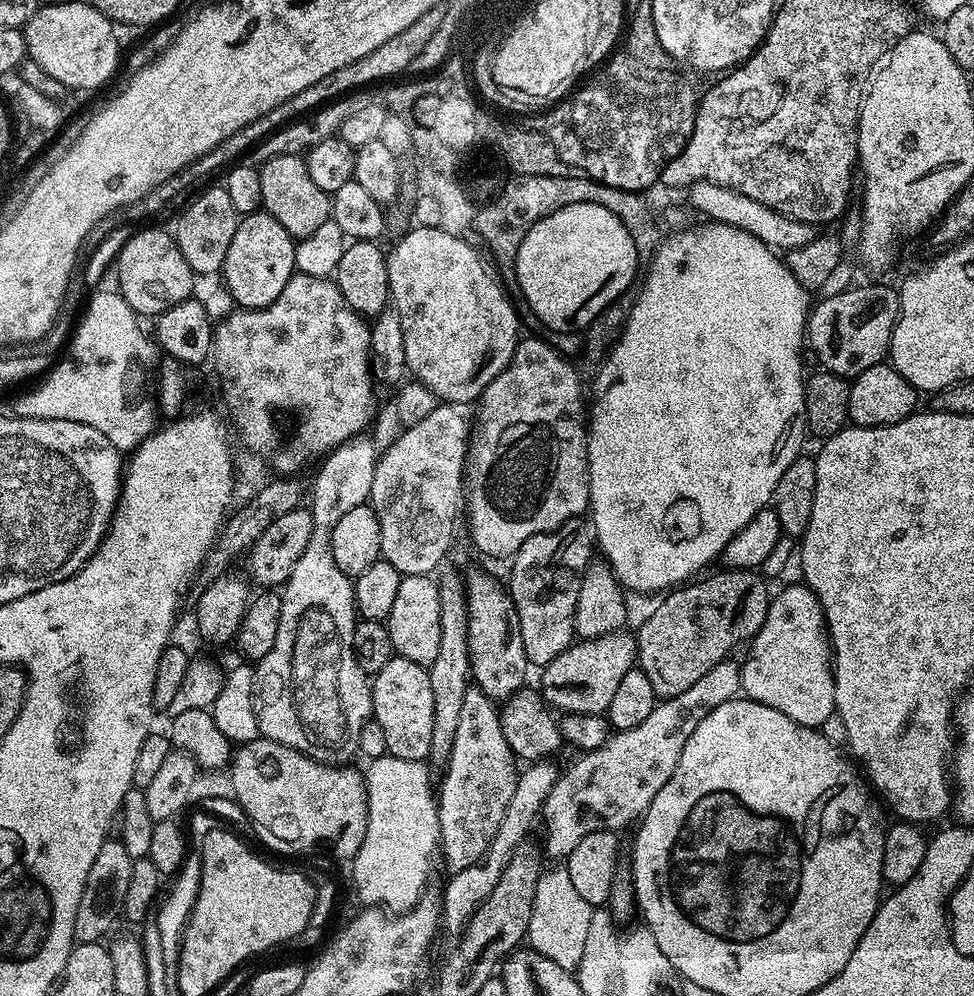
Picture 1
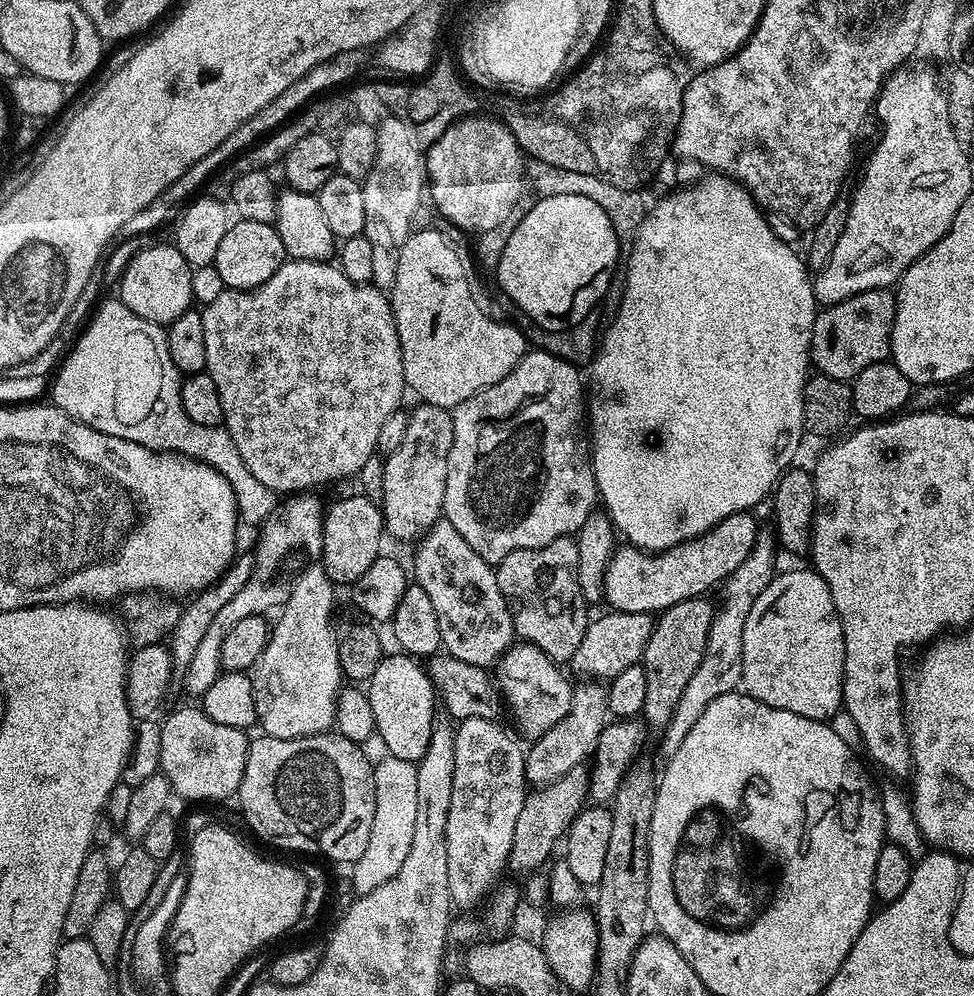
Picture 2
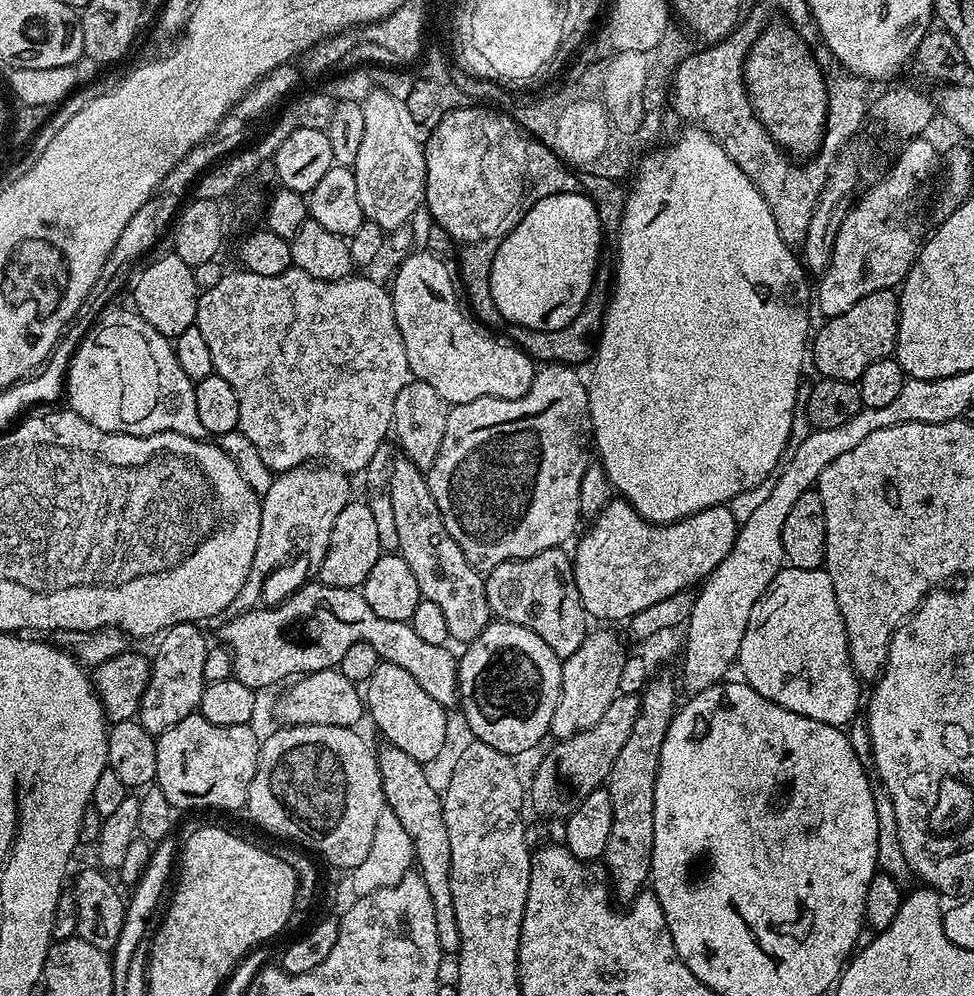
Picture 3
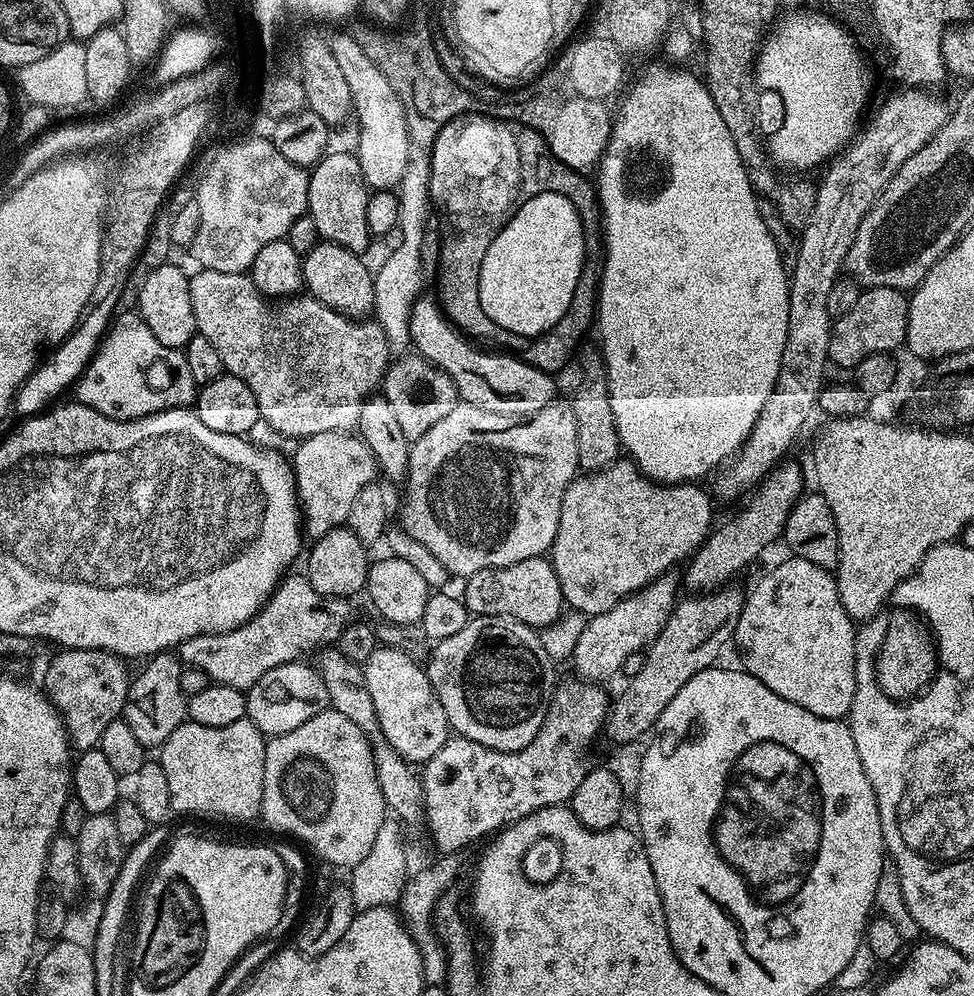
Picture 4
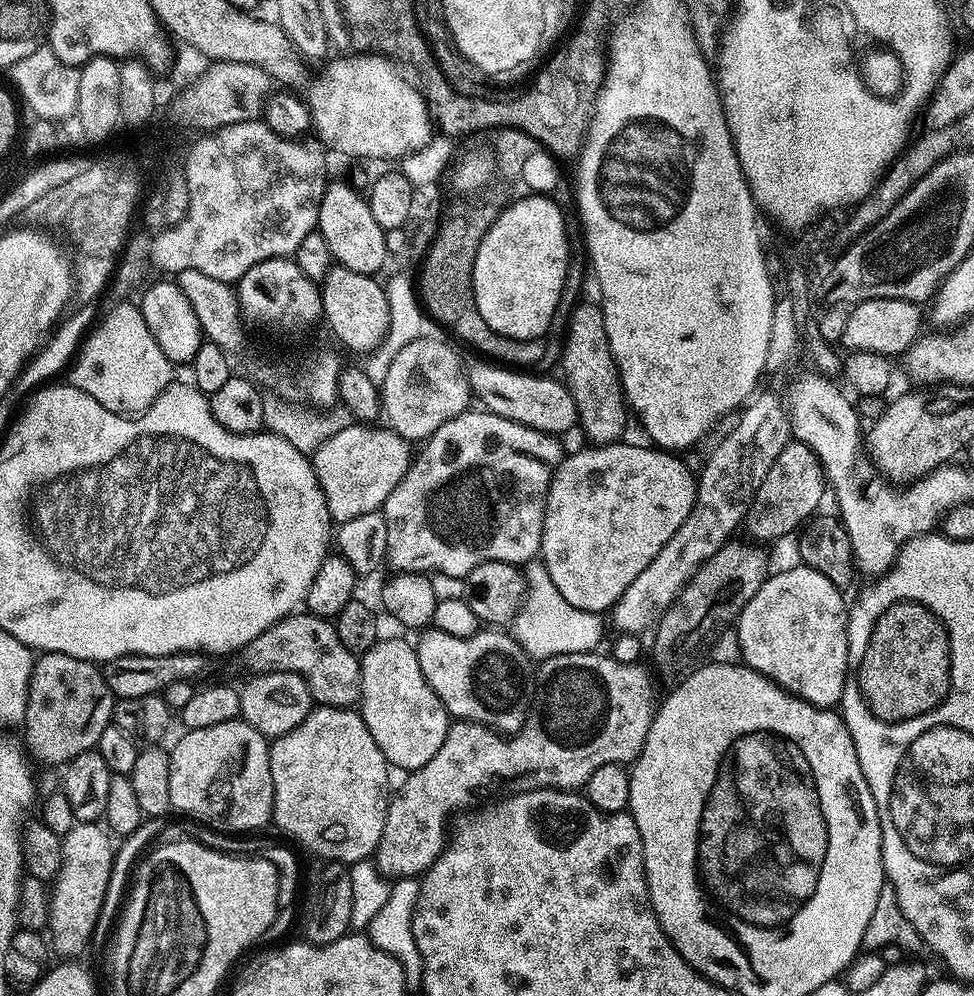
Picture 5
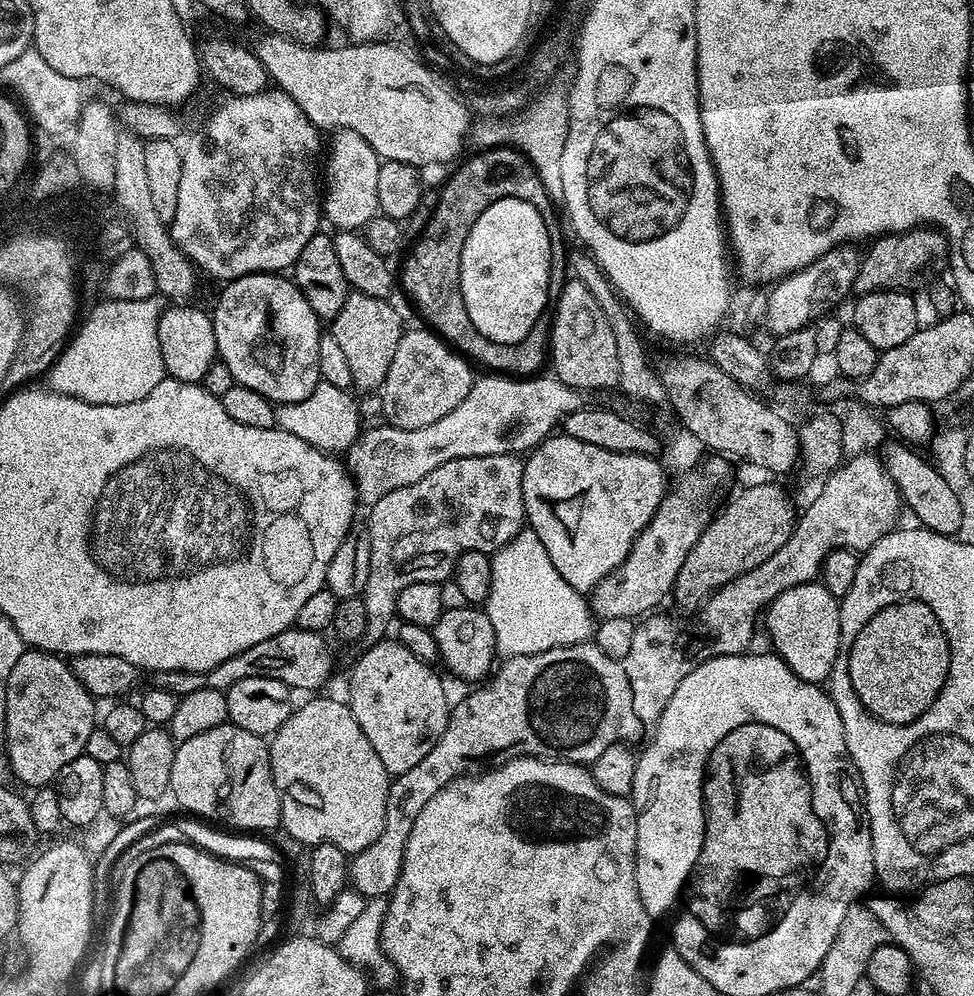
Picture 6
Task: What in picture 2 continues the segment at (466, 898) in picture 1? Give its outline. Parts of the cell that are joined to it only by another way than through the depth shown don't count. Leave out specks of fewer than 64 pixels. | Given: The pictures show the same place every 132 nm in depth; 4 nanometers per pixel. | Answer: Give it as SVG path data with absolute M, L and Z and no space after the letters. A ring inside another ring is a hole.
M600 682L577 683L572 689L566 718L531 741L532 749L529 747L524 757L525 781L532 786L552 784L562 774L581 767L595 753L598 738L609 720L607 687Z

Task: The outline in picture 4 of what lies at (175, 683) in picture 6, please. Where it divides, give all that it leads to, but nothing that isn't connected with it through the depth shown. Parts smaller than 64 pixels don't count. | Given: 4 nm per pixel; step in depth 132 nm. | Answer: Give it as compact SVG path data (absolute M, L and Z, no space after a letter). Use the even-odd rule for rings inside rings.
M327 648L319 655L320 664L318 671L328 688L328 698L333 711L344 714L350 718L350 722L358 726L367 734L368 741L372 746L376 777L379 789L382 790L384 803L387 809L401 823L418 824L424 820L424 788L421 777L413 770L413 767L398 754L392 746L386 742L386 736L380 729L377 711L374 710L374 702L370 699L370 690L366 687L363 667L352 663L338 648Z

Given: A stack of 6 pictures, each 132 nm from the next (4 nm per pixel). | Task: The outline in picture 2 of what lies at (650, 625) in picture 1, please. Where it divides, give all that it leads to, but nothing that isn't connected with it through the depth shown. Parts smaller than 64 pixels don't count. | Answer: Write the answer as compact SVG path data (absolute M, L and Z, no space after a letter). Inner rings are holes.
M695 596L692 600L683 600L665 608L655 617L642 661L646 674L646 702L642 716L649 729L663 730L672 720L682 690L686 690L690 678L694 678L694 670L698 670L706 654L713 611L713 601L711 604L708 598Z

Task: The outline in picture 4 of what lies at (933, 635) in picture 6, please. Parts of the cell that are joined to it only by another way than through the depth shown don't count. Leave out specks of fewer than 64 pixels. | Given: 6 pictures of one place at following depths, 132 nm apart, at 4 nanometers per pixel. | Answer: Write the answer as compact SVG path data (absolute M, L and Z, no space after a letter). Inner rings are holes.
M895 609L893 613L892 616L889 615L887 633L874 660L876 680L888 697L904 702L913 699L928 687L938 665L931 633L925 630L917 613L911 609Z

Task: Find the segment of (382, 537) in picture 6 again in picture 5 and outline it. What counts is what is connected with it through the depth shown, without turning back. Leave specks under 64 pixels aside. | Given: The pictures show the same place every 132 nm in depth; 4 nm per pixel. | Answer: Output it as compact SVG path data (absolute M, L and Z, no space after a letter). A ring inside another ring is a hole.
M469 410L456 416L450 422L438 426L433 436L428 437L423 445L424 453L417 455L406 470L405 476L394 487L393 492L386 498L382 511L386 522L386 546L388 555L386 557L387 567L392 567L393 573L398 572L423 572L425 574L450 574L451 576L462 576L467 578L470 570L482 562L506 562L517 566L527 565L529 560L537 559L542 542L542 522L544 521L544 498L548 493L548 484L552 481L552 467L559 464L562 459L560 444L555 435L542 430L534 430L525 424L519 424L513 420L502 418L498 414L487 410Z

